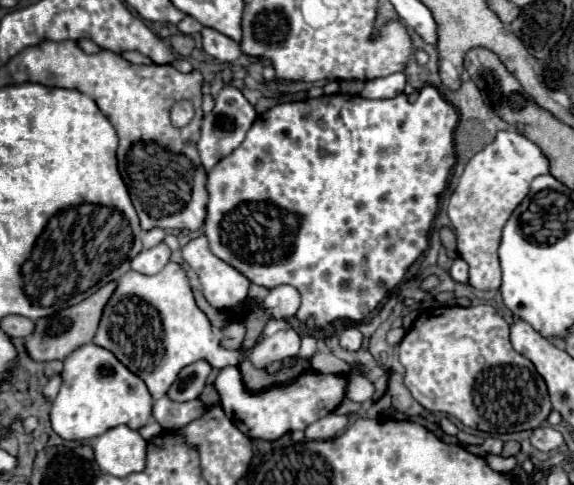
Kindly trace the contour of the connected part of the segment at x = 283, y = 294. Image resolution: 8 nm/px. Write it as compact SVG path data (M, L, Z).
M275 287L269 291L269 295L259 303L259 307L273 319L273 321L285 321L295 317L299 309L299 293L295 287Z

